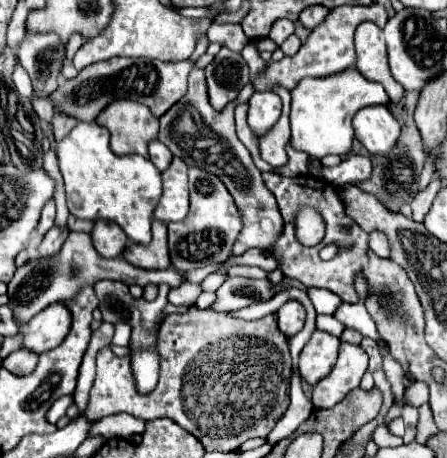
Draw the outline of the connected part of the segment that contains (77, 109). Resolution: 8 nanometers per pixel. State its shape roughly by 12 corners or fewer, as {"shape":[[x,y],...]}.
{"shape":[[111,58],[53,92],[93,122],[115,96],[161,118],[185,96],[189,60]]}

